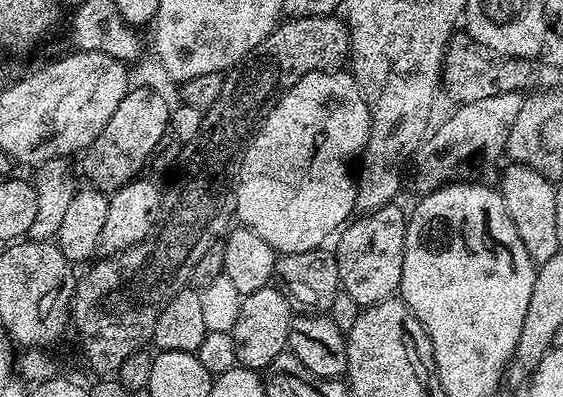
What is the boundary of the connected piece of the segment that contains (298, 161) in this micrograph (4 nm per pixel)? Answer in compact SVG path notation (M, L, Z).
M333 71L330 73L307 73L302 75L302 79L298 79L298 83L294 83L294 87L290 87L290 91L286 91L282 95L280 102L274 108L268 110L264 120L260 123L260 128L256 130L248 148L244 150L244 158L237 170L234 182L234 213L239 224L245 229L254 231L254 235L258 235L258 239L266 239L266 243L270 243L270 247L276 250L277 254L297 253L298 251L321 248L325 244L324 240L332 232L335 234L353 216L356 209L358 181L354 176L354 169L352 173L352 169L348 164L355 157L357 160L364 150L368 148L368 139L371 135L372 116L362 99L362 91L358 87L358 83L352 78L351 72Z

